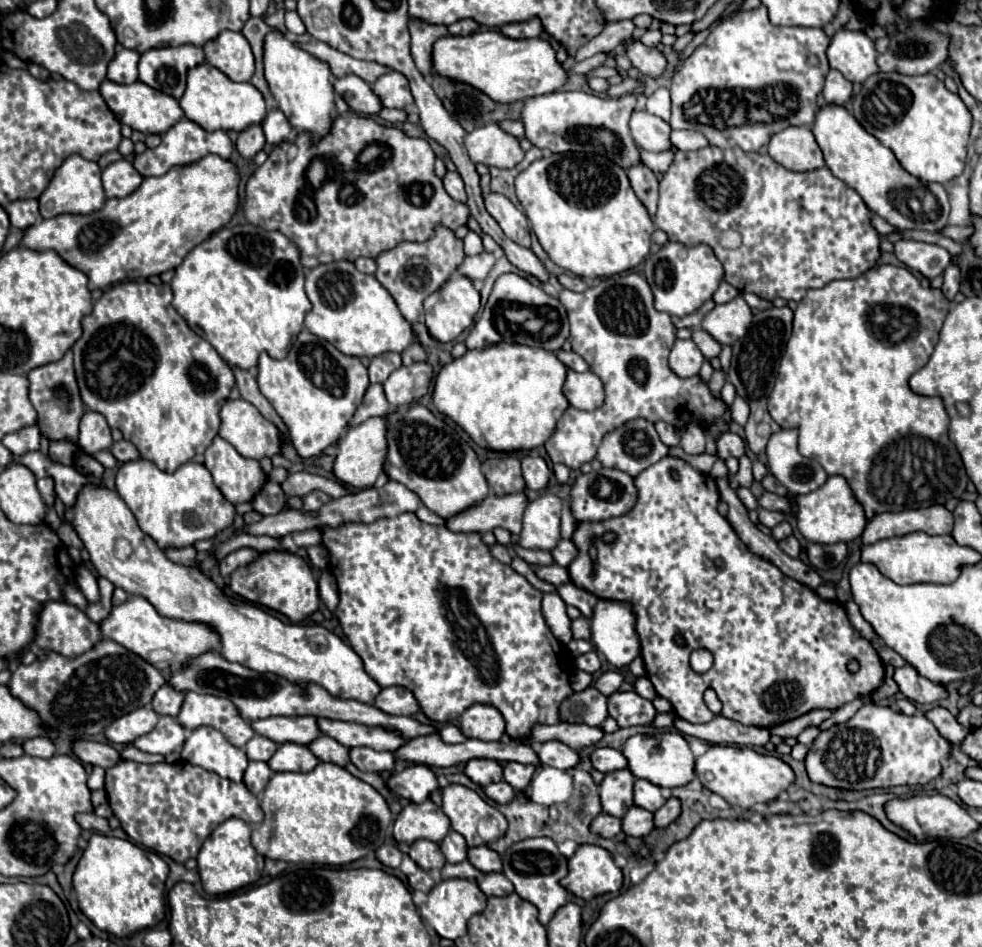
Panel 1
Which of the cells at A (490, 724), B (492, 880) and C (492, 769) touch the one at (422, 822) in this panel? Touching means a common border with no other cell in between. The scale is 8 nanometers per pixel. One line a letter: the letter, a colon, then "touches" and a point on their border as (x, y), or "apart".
A: apart
B: apart
C: apart

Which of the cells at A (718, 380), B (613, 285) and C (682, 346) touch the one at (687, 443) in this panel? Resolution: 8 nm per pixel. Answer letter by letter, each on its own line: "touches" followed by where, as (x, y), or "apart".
A: apart
B: touches (694, 424)
C: apart

